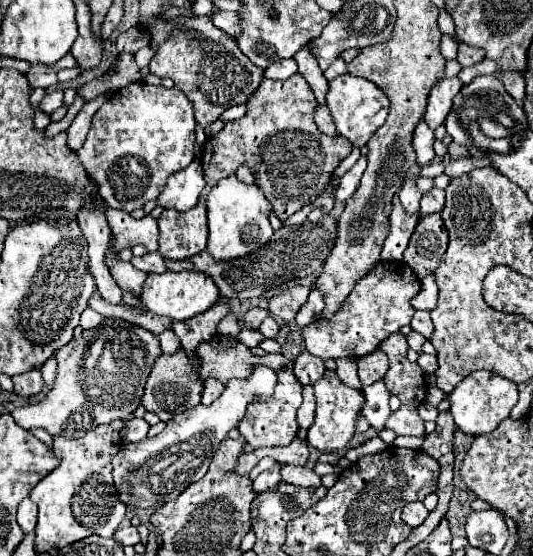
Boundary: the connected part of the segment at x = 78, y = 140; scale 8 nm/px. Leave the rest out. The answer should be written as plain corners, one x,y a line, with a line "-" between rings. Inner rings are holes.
101,94
97,98
93,98
91,102
87,102
81,112
75,116
75,120
71,122
71,126
67,128
67,148
71,148
73,152
77,152
85,138
87,138
87,132
89,132
89,126
91,126
91,118
93,114
99,110
99,106
107,100
107,94

